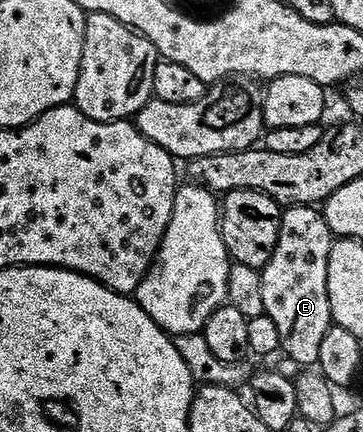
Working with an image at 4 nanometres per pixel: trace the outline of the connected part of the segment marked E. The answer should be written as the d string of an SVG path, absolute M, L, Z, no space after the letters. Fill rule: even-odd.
M314 206L287 207L281 221L281 237L277 237L277 249L269 265L262 270L261 294L265 300L265 315L271 318L281 333L282 354L299 363L303 369L311 369L318 364L325 333L329 333L333 325L329 305L329 253L332 242L333 236L322 210Z

